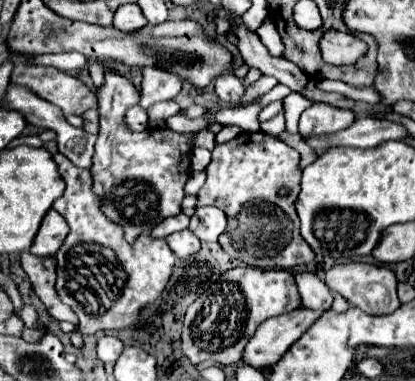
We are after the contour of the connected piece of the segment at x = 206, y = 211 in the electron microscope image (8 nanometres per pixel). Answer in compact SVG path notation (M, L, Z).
M197 207L189 229L201 239L201 241L217 241L217 237L225 231L227 217L217 207Z

